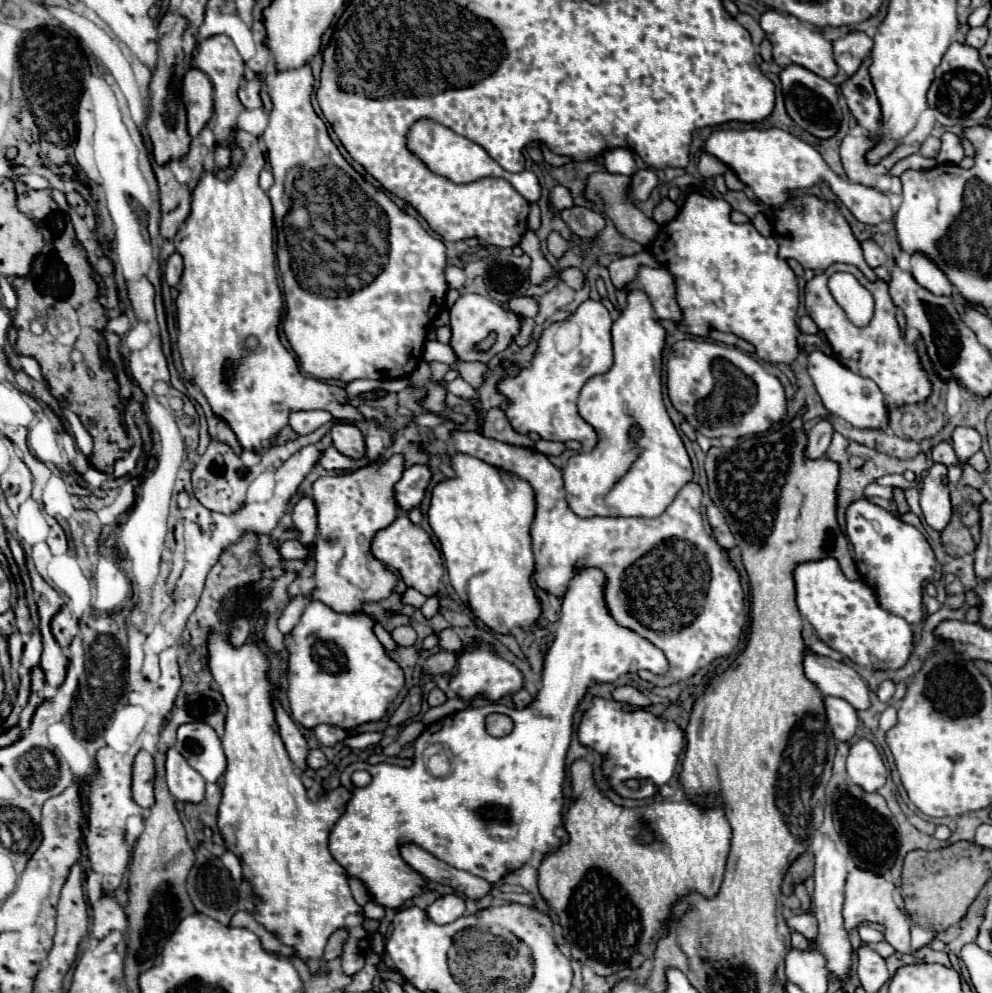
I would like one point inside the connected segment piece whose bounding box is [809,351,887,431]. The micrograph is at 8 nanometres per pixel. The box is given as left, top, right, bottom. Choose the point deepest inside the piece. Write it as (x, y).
(856, 399)

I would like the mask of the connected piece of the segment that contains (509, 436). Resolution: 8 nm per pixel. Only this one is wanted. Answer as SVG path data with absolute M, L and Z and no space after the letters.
M489 409L483 415L483 425L479 429L481 435L485 437L493 437L497 441L509 443L509 445L517 445L517 447L533 447L533 441L527 435L519 435L517 431L511 429L505 413L501 409Z

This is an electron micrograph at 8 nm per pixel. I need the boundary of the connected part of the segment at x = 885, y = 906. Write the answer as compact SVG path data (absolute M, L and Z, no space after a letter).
M853 869L847 877L845 885L845 905L843 905L843 919L845 919L845 931L849 933L851 929L859 927L863 921L877 921L885 925L885 939L905 955L911 955L911 943L909 943L909 923L903 911L897 907L895 899L895 885L891 883L889 875L879 877L877 873L867 873L863 869Z

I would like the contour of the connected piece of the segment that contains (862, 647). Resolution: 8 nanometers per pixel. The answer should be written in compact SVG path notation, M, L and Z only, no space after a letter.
M833 557L807 561L795 569L796 601L817 637L831 649L867 669L901 669L913 651L911 625L903 617L879 609L863 581L847 581Z

